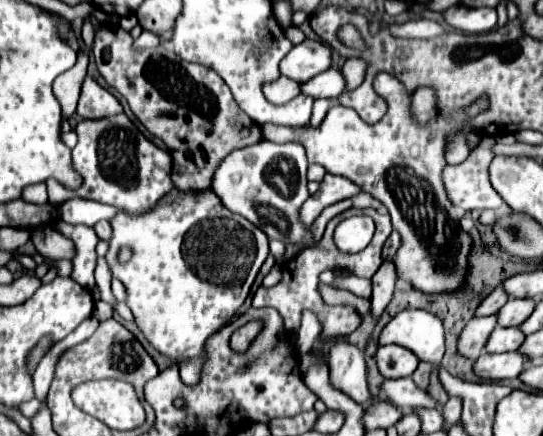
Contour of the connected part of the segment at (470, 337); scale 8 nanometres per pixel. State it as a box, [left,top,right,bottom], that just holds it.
[459,315,497,359]

